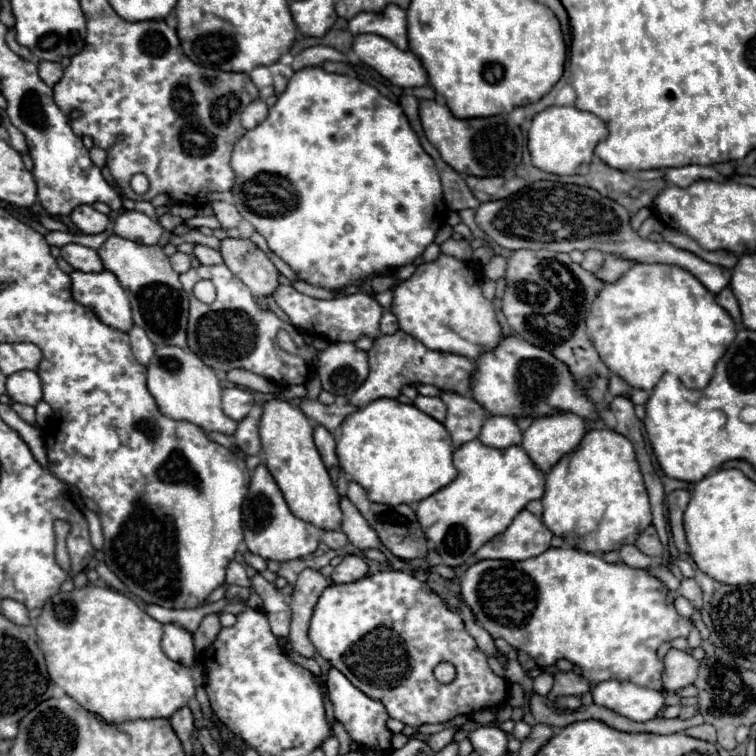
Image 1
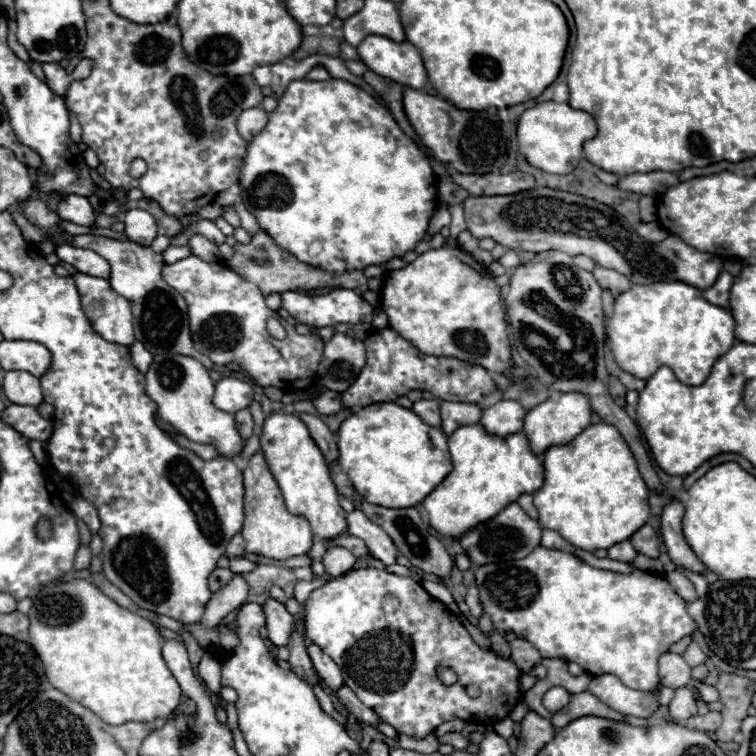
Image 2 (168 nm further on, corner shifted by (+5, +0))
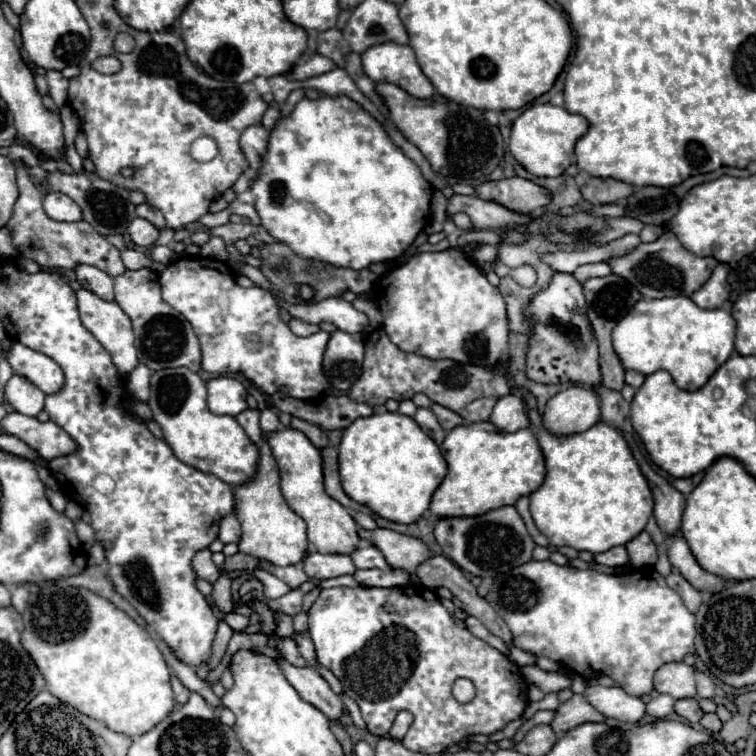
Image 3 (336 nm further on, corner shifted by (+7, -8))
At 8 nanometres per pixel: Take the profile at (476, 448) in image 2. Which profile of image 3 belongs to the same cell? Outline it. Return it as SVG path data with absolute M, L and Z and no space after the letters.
M489 420L475 422L475 424L459 424L457 428L447 432L445 442L441 444L441 454L449 464L449 472L439 484L439 488L435 490L433 500L431 500L431 514L435 518L479 516L481 512L489 512L505 504L515 504L521 496L529 496L531 492L535 492L545 480L543 452L531 428L523 428L521 432L501 432L493 428Z

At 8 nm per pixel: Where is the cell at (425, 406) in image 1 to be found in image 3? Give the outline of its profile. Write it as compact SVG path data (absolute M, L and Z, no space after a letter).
M419 408L417 414L413 416L413 420L415 420L415 422L421 426L421 430L423 430L427 436L431 436L437 444L441 444L441 442L445 440L445 430L439 426L435 414L433 414L429 408Z

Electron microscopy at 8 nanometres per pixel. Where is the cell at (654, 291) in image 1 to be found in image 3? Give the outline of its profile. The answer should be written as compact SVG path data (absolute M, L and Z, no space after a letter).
M687 296L659 298L659 300L639 300L631 312L613 330L613 348L627 370L641 374L653 374L655 370L667 370L675 384L683 390L699 390L711 378L711 374L731 356L735 340L735 320L729 310L715 308L703 310Z

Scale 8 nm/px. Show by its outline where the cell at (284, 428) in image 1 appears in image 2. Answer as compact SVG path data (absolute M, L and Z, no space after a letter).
M271 412L261 430L261 450L291 514L307 518L313 534L321 536L323 540L331 540L347 530L347 514L339 506L337 490L329 476L329 466L325 464L317 444L311 440L301 418L285 412Z

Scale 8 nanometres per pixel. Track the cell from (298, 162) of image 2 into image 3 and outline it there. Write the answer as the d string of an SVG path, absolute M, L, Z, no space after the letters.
M323 96L323 98L315 98L315 100L307 100L303 98L295 110L281 118L277 122L277 126L271 130L271 138L269 138L269 148L267 154L263 158L261 164L261 172L257 176L257 180L253 180L251 184L253 194L257 196L255 208L261 216L261 226L277 240L287 244L295 254L299 254L301 258L311 258L311 260L321 260L333 266L343 266L343 268L351 268L351 270L363 270L373 262L387 262L387 260L395 260L399 258L409 244L415 240L415 236L425 228L425 224L429 222L429 204L431 204L431 196L433 196L433 186L423 178L421 170L417 168L417 164L407 158L399 146L395 146L391 142L391 138L387 136L387 132L383 130L383 126L371 116L367 114L359 104L355 104L353 100L349 100L347 96Z

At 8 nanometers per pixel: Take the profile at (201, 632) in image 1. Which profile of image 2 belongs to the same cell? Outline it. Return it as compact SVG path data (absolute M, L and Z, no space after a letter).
M235 574L235 578L223 590L215 592L213 598L207 602L203 618L201 618L201 626L203 628L219 626L231 610L237 610L245 602L247 590L249 590L249 586L243 580L243 576Z

